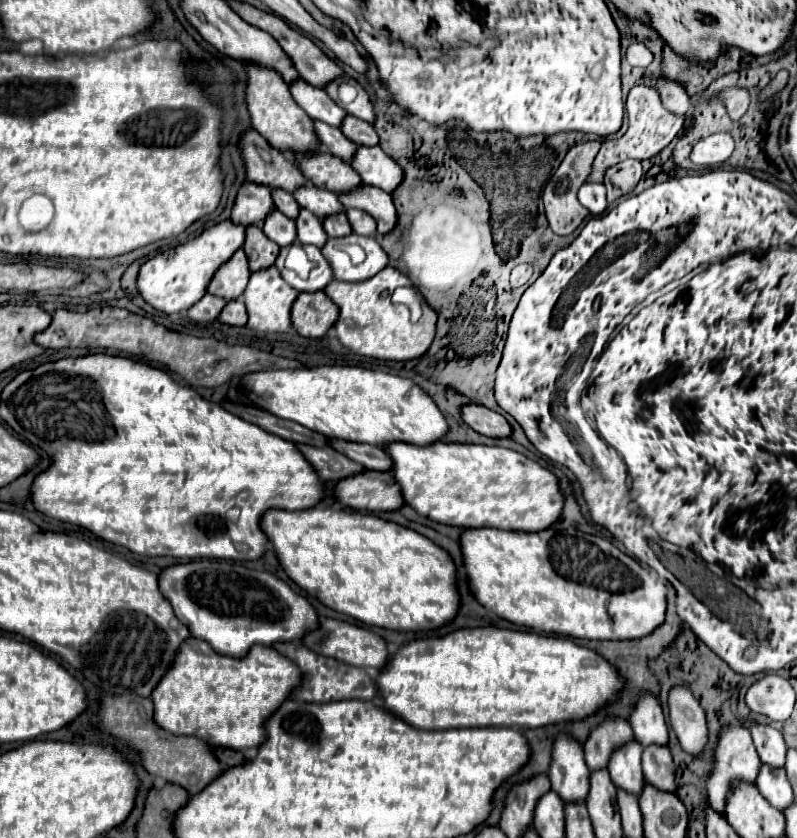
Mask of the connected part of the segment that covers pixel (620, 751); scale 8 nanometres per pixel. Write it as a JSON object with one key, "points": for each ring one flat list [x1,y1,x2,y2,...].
{"points":[[632,739,630,743,616,747,612,751,610,763,608,763,608,771,610,771,614,785,622,787,634,795,640,795,642,785,644,785,640,755,642,755,642,745,636,739]]}

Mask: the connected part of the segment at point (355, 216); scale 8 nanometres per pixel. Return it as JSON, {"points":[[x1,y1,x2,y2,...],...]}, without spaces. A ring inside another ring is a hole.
{"points":[[346,209,352,231,358,235,372,235,376,231,376,221,362,209]]}

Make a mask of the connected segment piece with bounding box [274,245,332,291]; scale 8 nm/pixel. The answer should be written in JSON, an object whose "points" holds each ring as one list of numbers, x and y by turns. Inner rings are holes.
{"points":[[304,245,304,251,308,253,310,261,312,261,312,271,310,271,310,277,308,279,300,279,294,271,288,271,284,267,284,259,286,259,286,249,280,249,278,253,278,259,276,259,276,267,280,271,280,275,284,277,284,281,294,287,296,291,320,291,324,289,330,281,332,281,332,271,328,267,328,263,322,259,322,253,318,247,314,245]]}

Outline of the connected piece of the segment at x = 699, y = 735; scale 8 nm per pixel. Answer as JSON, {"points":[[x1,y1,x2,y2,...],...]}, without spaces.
{"points":[[674,685,668,693,670,725,684,751,698,755,708,739,706,717,686,685]]}

